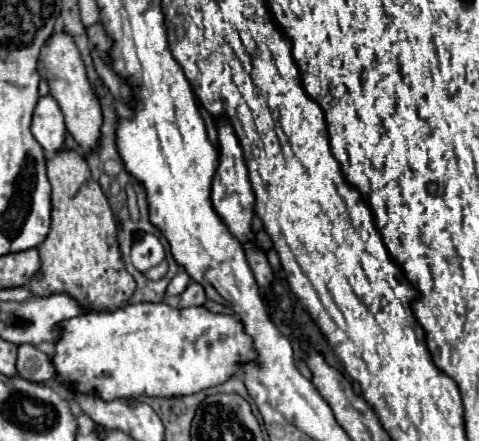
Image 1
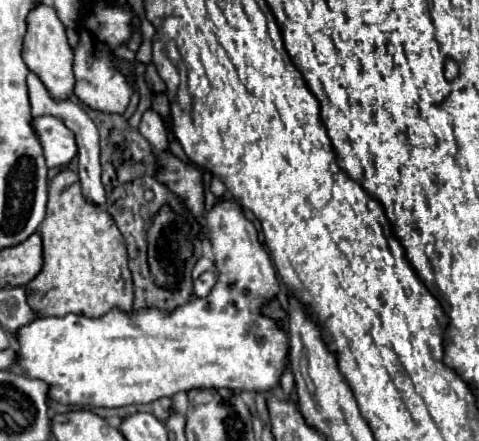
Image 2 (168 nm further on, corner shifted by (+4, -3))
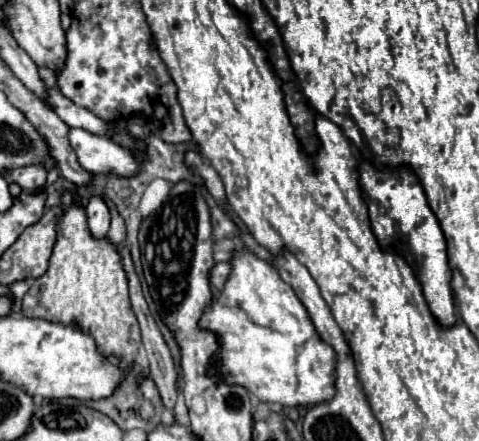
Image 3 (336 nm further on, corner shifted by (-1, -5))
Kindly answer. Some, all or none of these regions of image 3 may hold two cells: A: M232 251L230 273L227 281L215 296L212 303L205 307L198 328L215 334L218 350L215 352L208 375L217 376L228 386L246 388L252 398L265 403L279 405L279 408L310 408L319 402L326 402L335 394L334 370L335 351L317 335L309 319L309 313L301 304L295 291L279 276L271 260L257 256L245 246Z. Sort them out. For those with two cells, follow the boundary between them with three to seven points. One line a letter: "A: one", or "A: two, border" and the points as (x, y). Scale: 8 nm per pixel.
A: one

